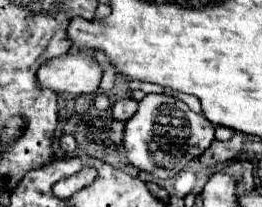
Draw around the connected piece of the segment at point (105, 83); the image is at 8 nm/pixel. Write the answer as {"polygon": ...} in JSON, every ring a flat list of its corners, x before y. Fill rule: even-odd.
{"polygon":[[96,49,96,51,94,51,94,57,98,59,98,63,102,65,103,69,102,85,100,85,100,91,102,91,102,93,108,93,108,91,110,91,114,86,116,70,114,67,112,67,110,59,104,55,104,51]]}

